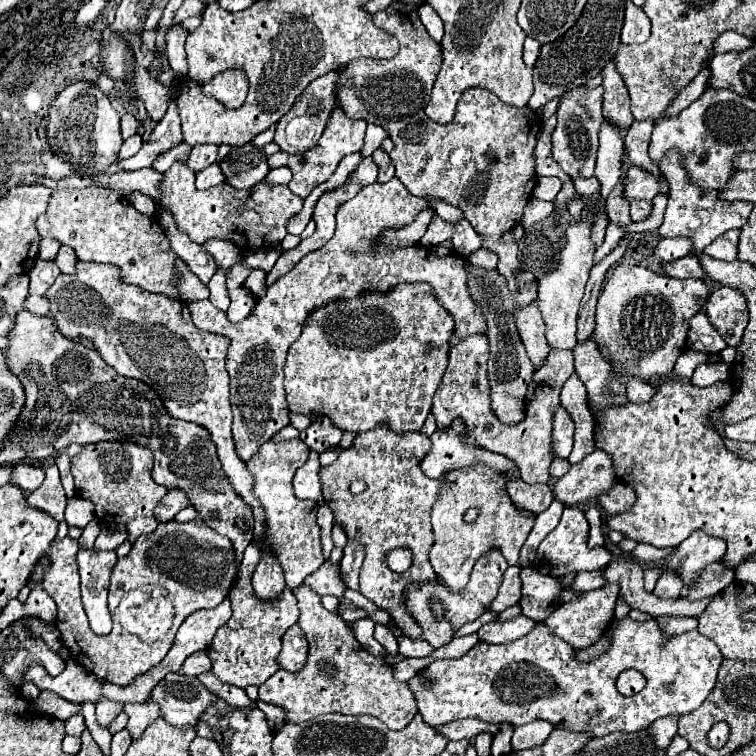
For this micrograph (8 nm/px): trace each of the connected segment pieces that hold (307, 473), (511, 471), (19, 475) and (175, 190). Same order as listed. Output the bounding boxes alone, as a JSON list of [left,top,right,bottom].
[[293,450,324,505],[422,421,520,479],[10,465,44,491],[162,163,302,249]]

